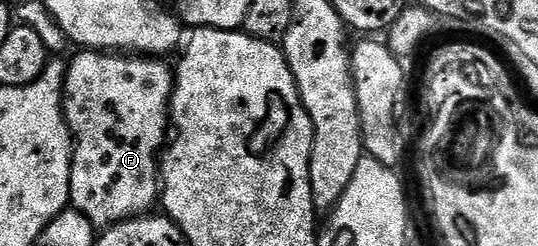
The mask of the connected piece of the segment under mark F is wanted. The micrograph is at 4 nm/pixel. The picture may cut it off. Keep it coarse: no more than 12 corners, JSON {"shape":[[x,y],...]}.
{"shape":[[79,50],[70,207],[96,230],[160,199],[173,72]]}

